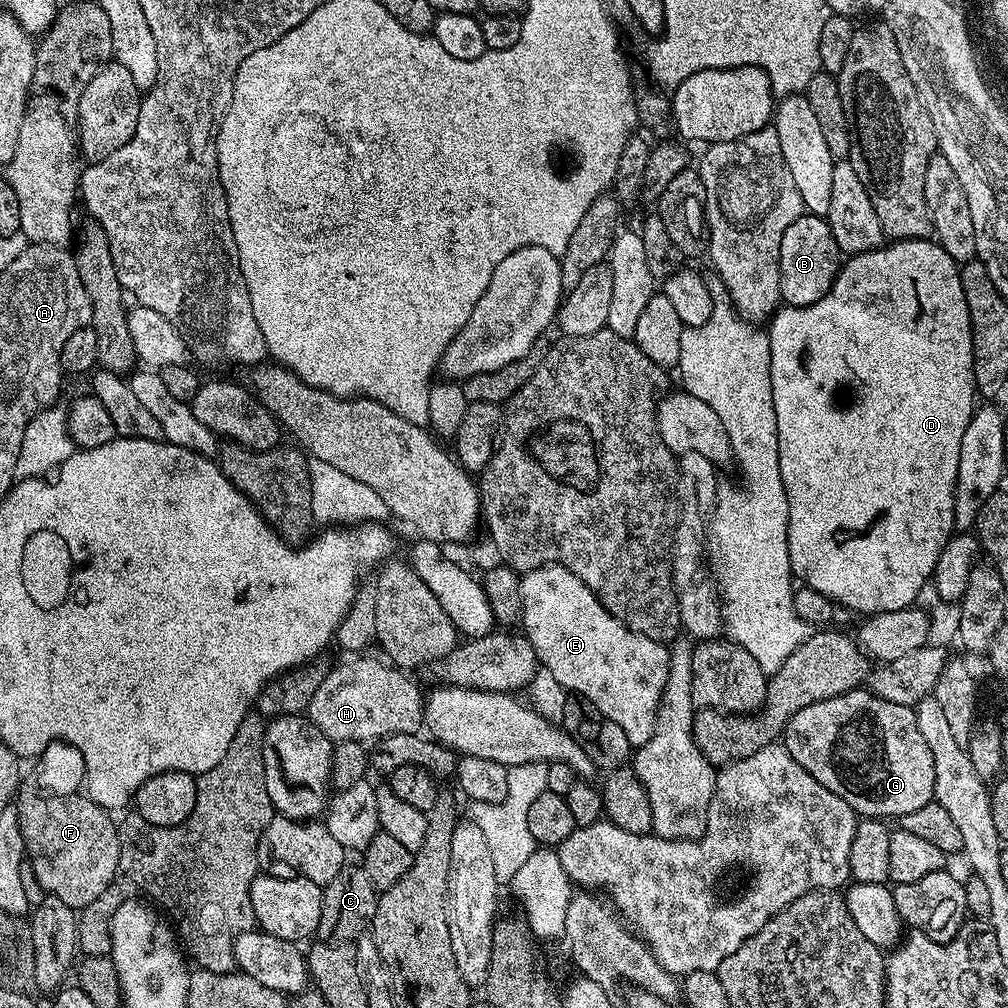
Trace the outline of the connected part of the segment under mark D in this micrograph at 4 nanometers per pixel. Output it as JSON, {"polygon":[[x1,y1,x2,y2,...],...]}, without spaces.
{"polygon":[[935,239,923,240,897,240,885,243,883,246,863,252,857,256,849,256,840,265,830,290,818,302,801,308,781,306,772,313,766,324,768,341,770,342,770,386,774,394,774,418,778,418,778,466,782,474,782,486,786,490,788,503,788,550,790,552,790,566,793,577,801,585,818,590,826,594,832,603,841,609,849,608,852,612,875,614,878,612,893,612,903,608,911,608,919,601,920,591,929,587,933,579,936,563,946,546,946,542,954,535,956,523,954,522,954,490,958,478,958,454,962,454,962,434,966,434,966,426,970,426,970,418,978,404,978,393,974,382,974,366,972,365,972,327,970,326,970,310,966,310,966,294,962,294,960,269,952,260,950,254,936,242]]}

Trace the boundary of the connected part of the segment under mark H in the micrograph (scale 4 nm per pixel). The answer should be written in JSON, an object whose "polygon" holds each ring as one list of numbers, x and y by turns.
{"polygon":[[348,658,345,664,325,671,318,690,314,690,314,698,308,704,306,715,322,734,326,734,333,742,342,740,359,740,361,742,375,742,386,734,399,732,416,732,422,724,422,692,411,680,411,675,391,663,380,660,360,660,364,658]]}

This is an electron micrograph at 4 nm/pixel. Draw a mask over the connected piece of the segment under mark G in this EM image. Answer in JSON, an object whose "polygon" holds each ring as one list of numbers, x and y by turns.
{"polygon":[[855,688,834,698,826,698,798,710,784,727,782,743,790,758,809,772,826,790,838,794,842,802,854,809,860,818,899,818,919,810,934,800,934,754,918,730,915,707,886,702,870,690]]}

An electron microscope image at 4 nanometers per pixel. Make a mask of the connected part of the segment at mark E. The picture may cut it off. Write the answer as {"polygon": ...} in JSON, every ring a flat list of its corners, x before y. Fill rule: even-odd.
{"polygon":[[543,564,540,568,535,568,520,576,520,593,522,594,522,621,523,635,527,636,528,641,534,646,536,651,536,659,550,674,554,674,554,678,558,678,558,682,569,693,585,696,590,698,590,702,594,702,594,706,598,706,598,710,602,710,602,714,606,714,606,718,610,718,610,722,614,722,626,734,626,738,634,746,646,743,650,738,650,734,654,732,656,725,656,715,660,709,660,698,662,690,666,684,668,677,668,648,661,641,651,640,637,632,631,632,625,624,620,620,615,620,603,606,600,605,600,599,594,595,588,587,582,582,582,578,578,578,570,570,566,570,560,564]]}

